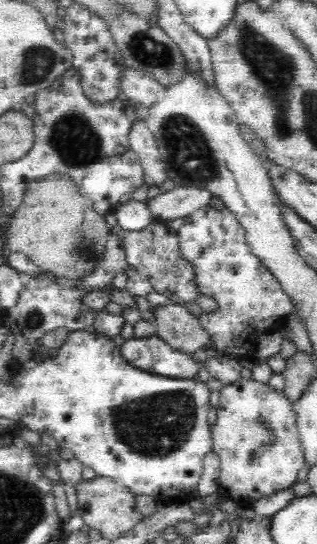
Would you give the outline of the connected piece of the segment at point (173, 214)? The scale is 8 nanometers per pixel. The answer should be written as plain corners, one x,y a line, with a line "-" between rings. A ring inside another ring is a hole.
169,185
166,190
147,201
156,220
167,222
184,218
190,212
209,204
214,194
202,186

